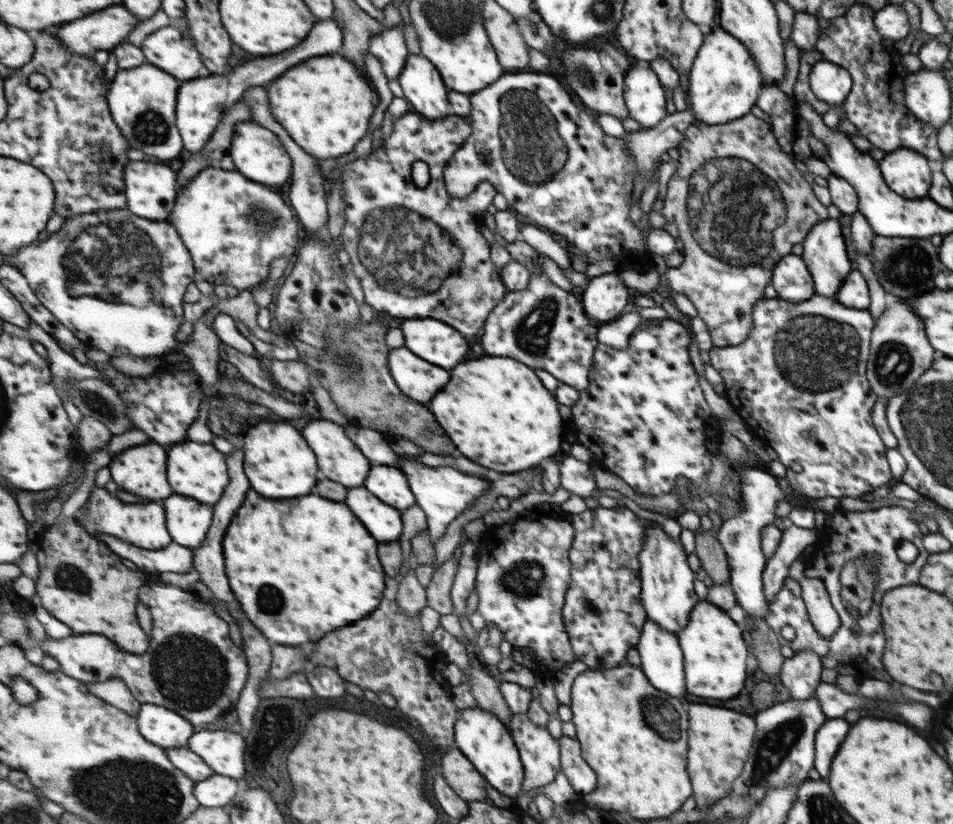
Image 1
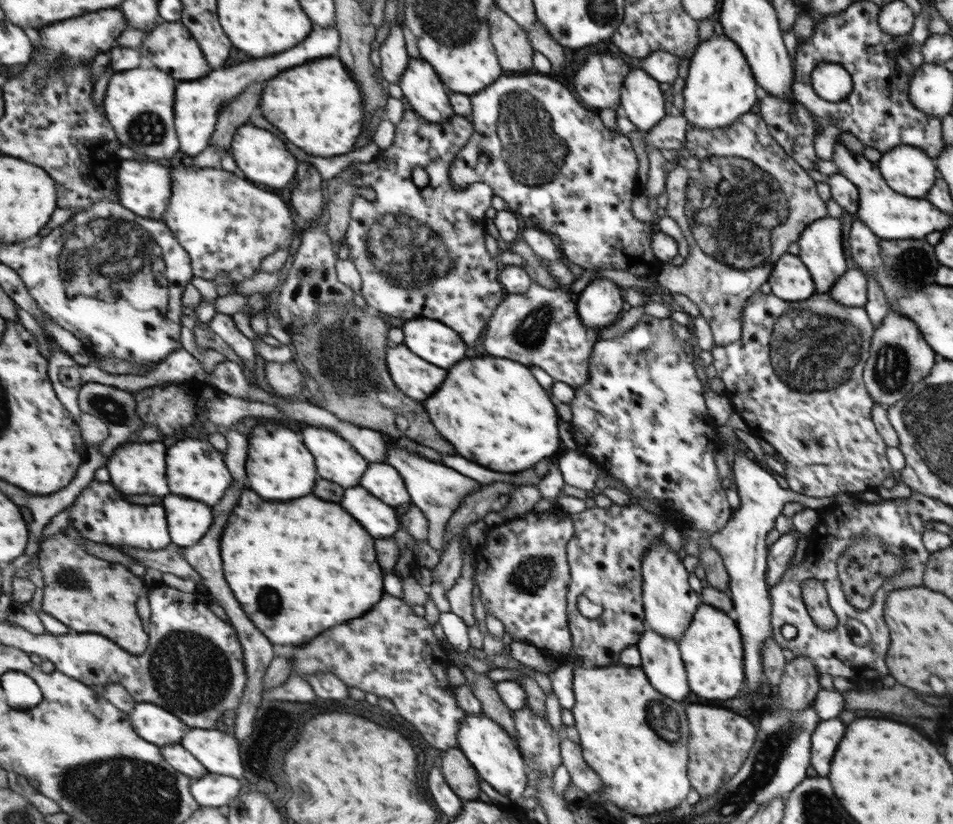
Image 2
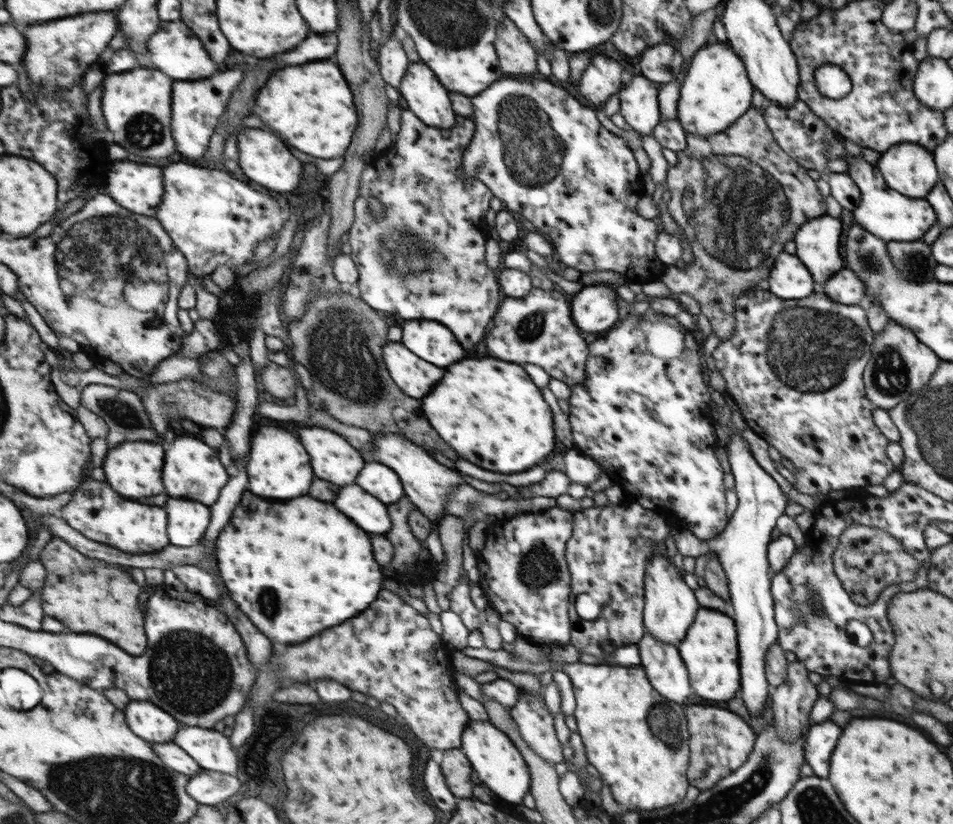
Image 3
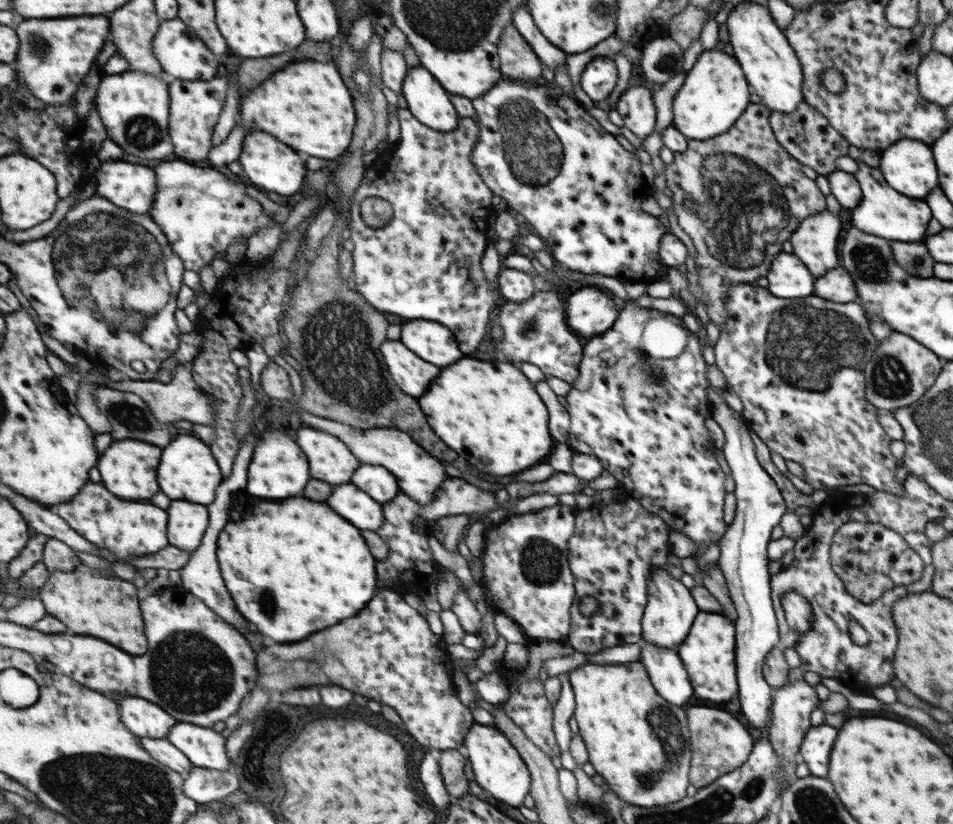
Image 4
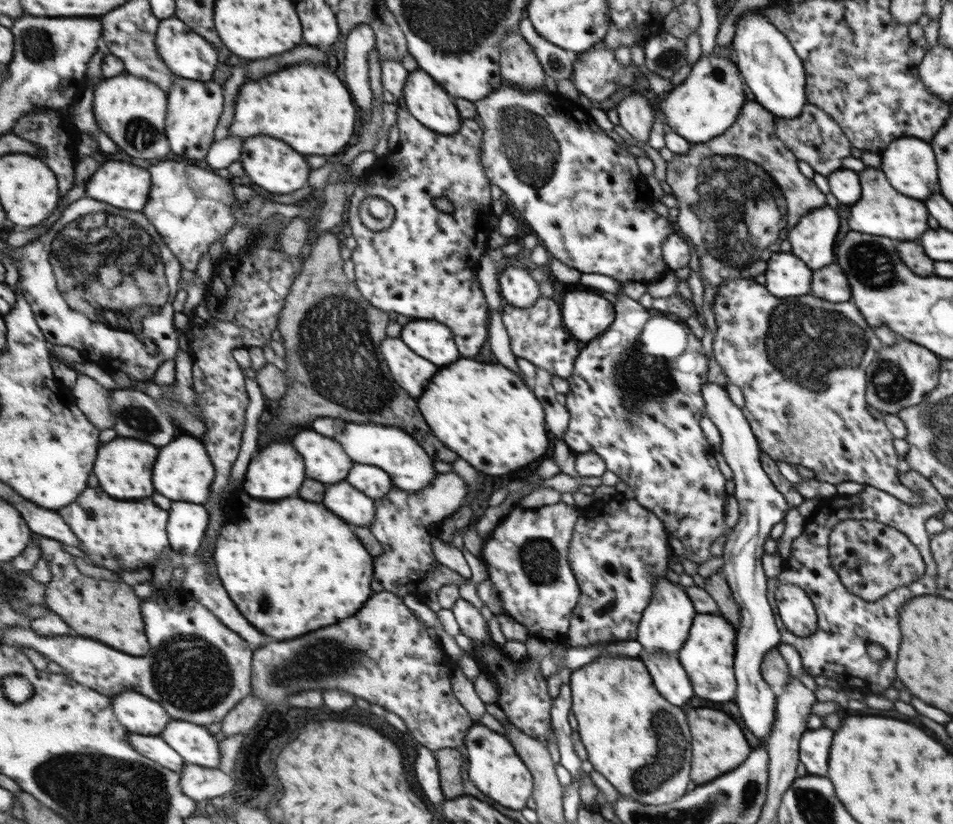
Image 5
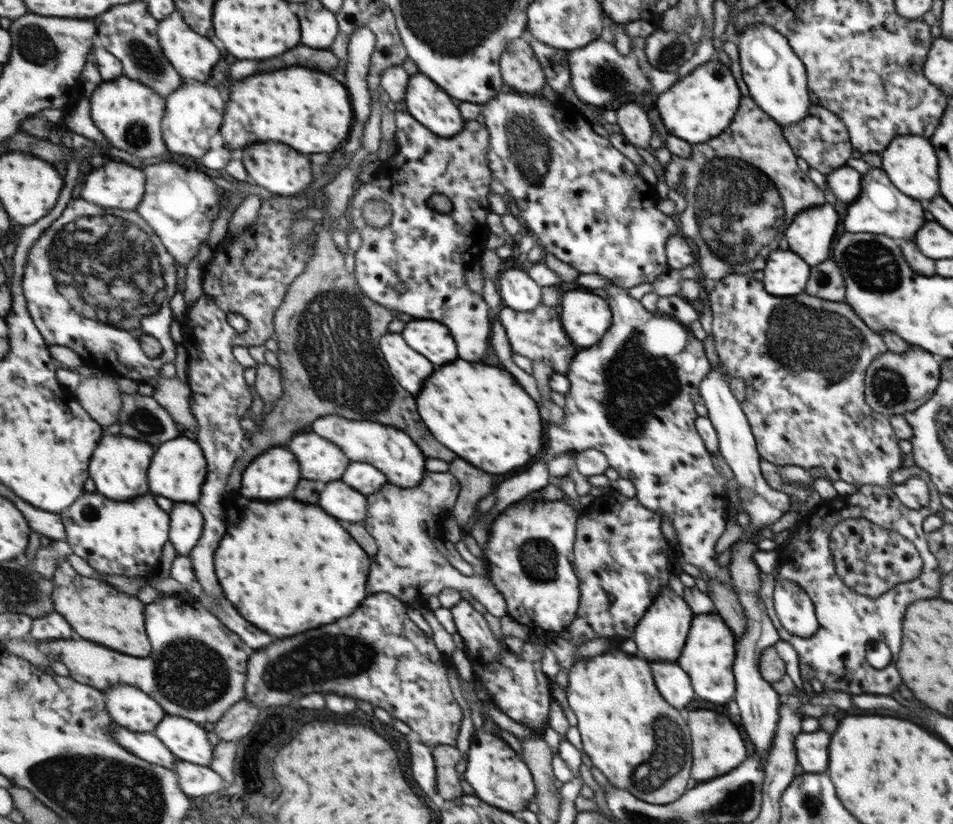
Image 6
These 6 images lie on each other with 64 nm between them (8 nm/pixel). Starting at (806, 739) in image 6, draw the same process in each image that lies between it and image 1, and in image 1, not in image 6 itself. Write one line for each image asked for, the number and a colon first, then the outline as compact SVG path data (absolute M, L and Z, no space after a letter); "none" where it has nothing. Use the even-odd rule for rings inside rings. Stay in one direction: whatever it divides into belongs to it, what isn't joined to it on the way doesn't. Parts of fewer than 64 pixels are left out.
1: M831 718L819 728L819 732L815 736L815 764L813 764L813 768L817 770L821 780L827 780L831 758L835 756L847 730L849 730L849 724L843 718Z
2: M837 718L821 720L811 736L811 768L817 772L817 778L827 778L831 768L831 758L841 740L845 724Z
3: M825 720L821 724L811 724L803 752L805 752L805 764L809 764L809 768L817 778L823 780L829 778L829 766L831 766L829 762L833 758L831 754L839 734L841 728L831 720Z
4: M811 726L801 742L799 754L801 760L807 764L807 770L815 778L829 778L829 758L831 758L831 746L837 730L831 726Z
5: M821 726L817 730L807 730L799 742L799 762L805 766L809 776L823 776L827 778L829 772L829 758L831 758L831 738L833 730Z

